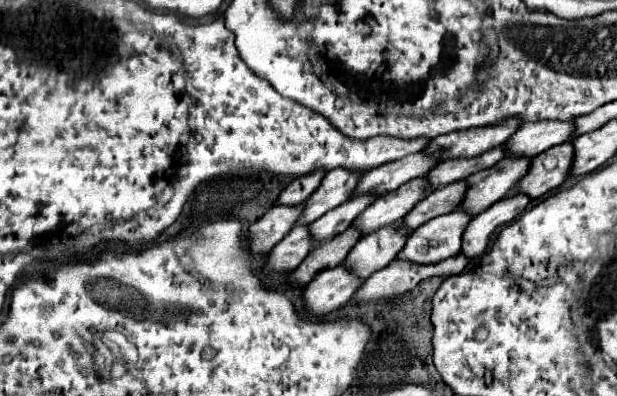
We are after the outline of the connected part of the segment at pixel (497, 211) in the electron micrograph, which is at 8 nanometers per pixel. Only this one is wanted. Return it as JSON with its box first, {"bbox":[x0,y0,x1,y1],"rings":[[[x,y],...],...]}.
{"bbox":[463,193,529,257],"rings":[[[515,193],[515,195],[507,195],[505,199],[497,201],[493,207],[489,207],[487,211],[483,211],[481,215],[473,217],[473,221],[469,223],[469,227],[465,229],[463,235],[463,253],[467,257],[477,257],[485,251],[489,237],[495,229],[499,229],[501,225],[511,223],[513,219],[517,219],[525,207],[529,205],[529,197],[525,197],[525,193]]]}

